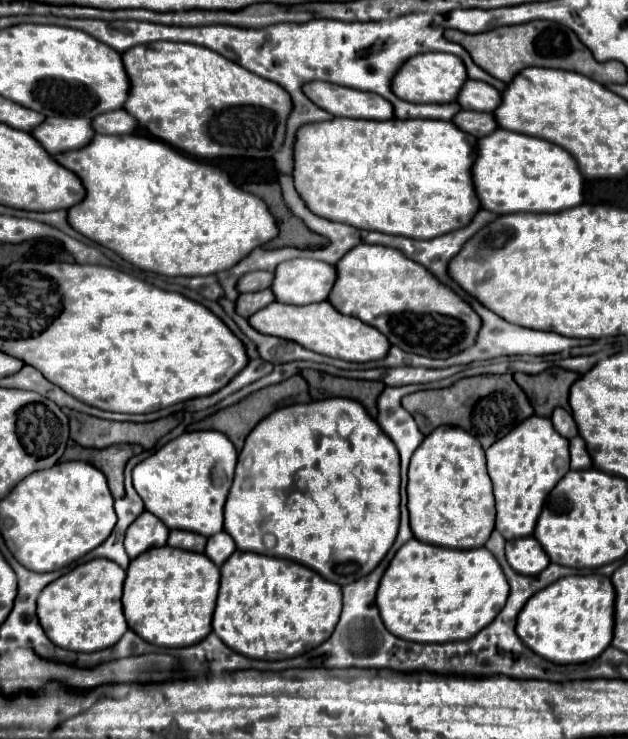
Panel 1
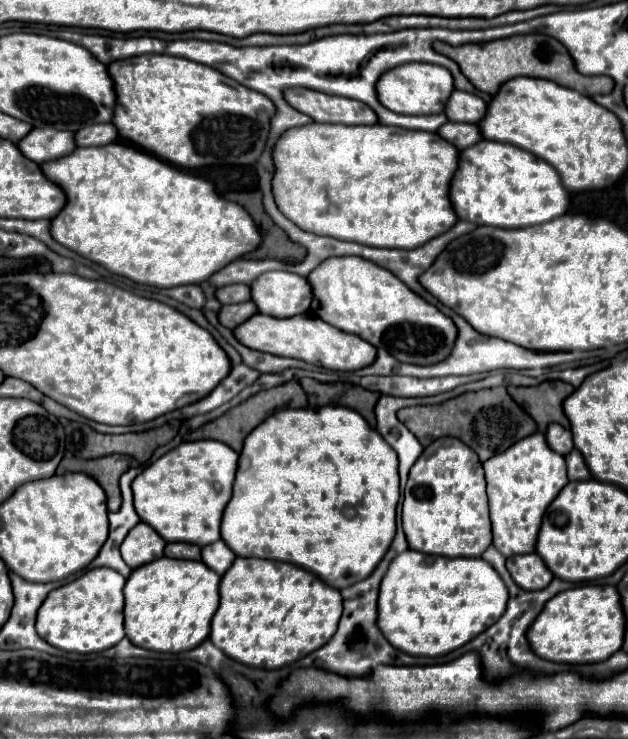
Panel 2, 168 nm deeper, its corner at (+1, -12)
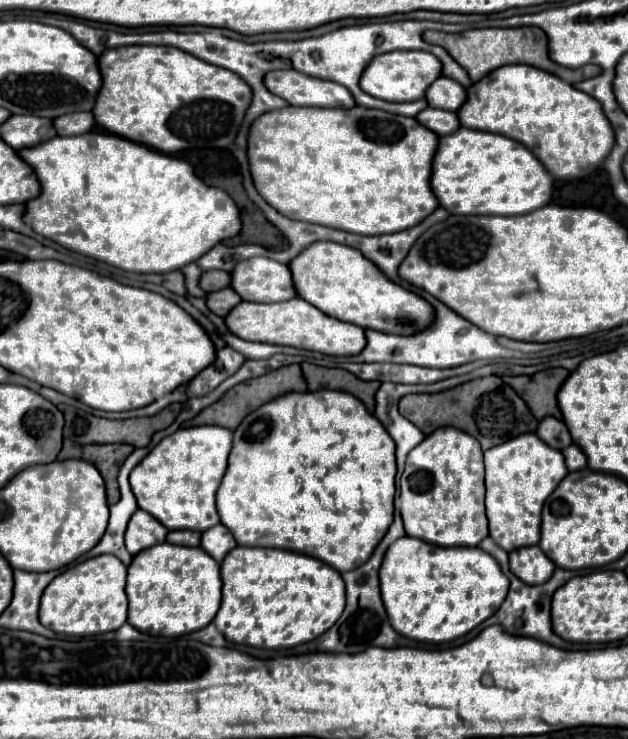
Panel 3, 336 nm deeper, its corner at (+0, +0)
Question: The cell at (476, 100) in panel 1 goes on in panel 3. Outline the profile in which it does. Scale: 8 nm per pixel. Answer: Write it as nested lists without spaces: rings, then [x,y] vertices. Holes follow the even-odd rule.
[[[440,76],[426,92],[428,106],[432,108],[442,108],[442,110],[460,110],[462,104],[466,102],[466,88],[458,84],[452,78]]]

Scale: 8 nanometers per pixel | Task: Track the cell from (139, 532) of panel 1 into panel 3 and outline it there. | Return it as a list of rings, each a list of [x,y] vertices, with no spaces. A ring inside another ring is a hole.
[[[136,510],[134,516],[128,522],[126,530],[126,550],[134,556],[140,550],[146,550],[158,542],[164,542],[168,534],[168,528],[162,526],[154,516],[150,516],[144,510]]]

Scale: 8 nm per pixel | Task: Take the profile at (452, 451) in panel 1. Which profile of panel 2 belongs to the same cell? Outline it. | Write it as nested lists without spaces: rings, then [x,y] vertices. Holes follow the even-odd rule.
[[[439,438],[429,444],[423,454],[417,458],[409,472],[409,480],[405,486],[403,500],[403,530],[411,550],[435,554],[435,556],[481,556],[485,548],[491,544],[491,522],[485,494],[485,478],[479,456],[461,440],[455,438]]]

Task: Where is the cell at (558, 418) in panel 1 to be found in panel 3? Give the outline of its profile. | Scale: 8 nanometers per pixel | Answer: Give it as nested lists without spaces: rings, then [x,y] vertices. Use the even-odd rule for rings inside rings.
[[[546,416],[546,418],[540,422],[536,434],[538,434],[546,444],[550,444],[552,448],[558,448],[558,450],[564,450],[566,446],[572,444],[572,436],[570,436],[566,424],[564,424],[562,420],[554,418],[554,416]]]

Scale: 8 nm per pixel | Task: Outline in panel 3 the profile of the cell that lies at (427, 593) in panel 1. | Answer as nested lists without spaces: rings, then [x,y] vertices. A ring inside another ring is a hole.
[[[404,536],[384,556],[382,600],[396,632],[420,642],[454,640],[490,618],[508,594],[508,578],[482,548],[444,548]]]

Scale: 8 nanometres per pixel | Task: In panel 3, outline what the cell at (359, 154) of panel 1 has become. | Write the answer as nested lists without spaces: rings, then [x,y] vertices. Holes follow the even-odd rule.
[[[288,106],[262,114],[250,128],[248,156],[250,172],[260,196],[280,214],[292,220],[304,220],[354,232],[362,236],[402,232],[424,220],[438,208],[438,198],[430,186],[432,160],[438,150],[438,136],[422,128],[416,118],[354,108],[298,108]]]

